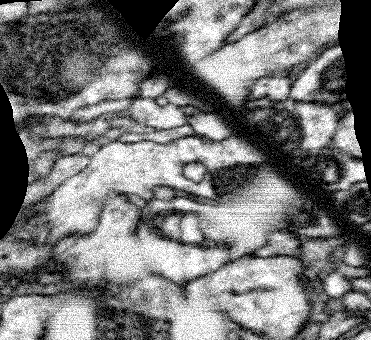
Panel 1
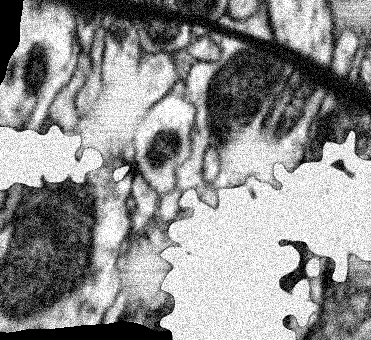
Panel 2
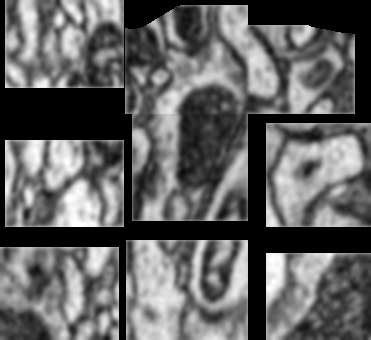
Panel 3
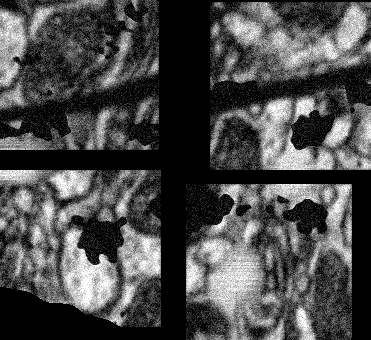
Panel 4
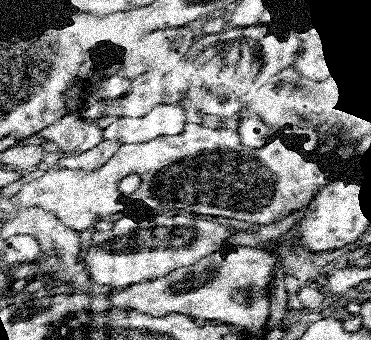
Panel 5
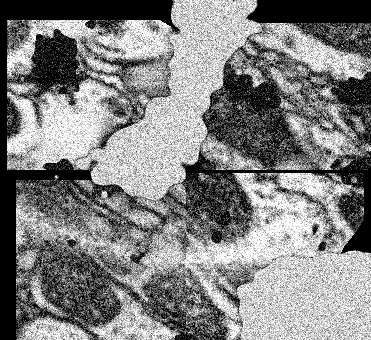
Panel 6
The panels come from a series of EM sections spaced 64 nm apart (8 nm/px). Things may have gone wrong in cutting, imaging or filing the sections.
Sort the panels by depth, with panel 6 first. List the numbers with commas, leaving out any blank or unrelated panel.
6, 2, 4, 5, 1, 3

